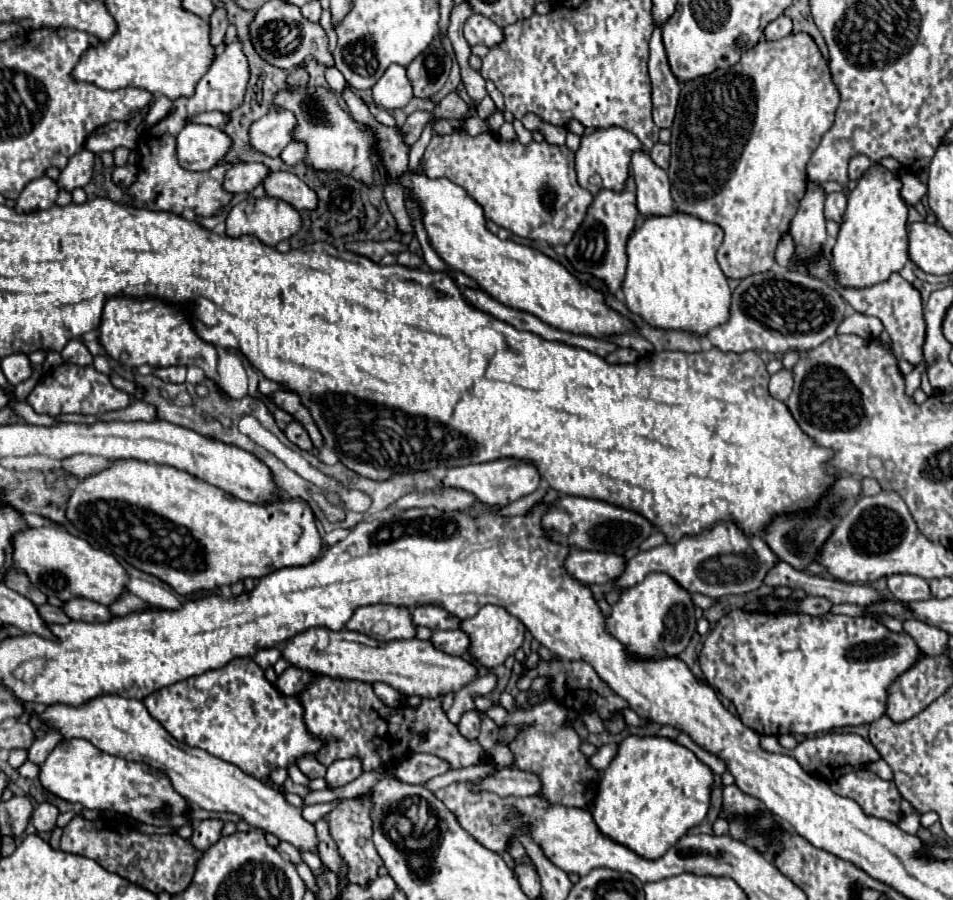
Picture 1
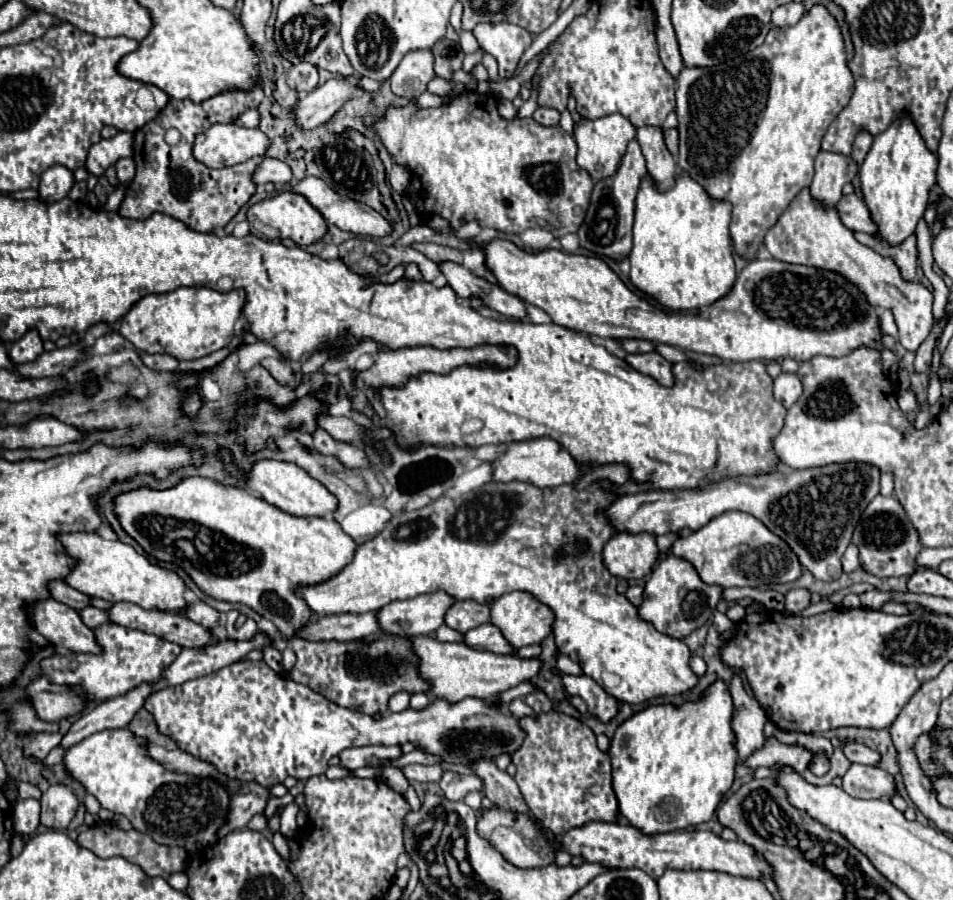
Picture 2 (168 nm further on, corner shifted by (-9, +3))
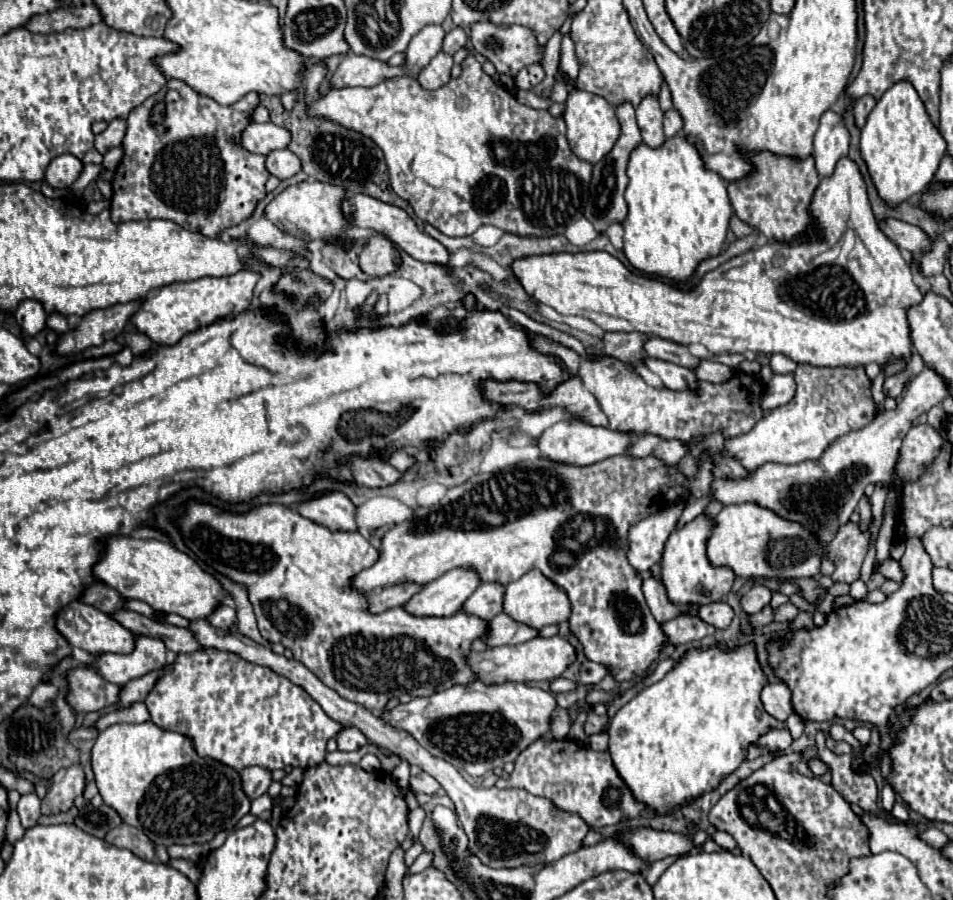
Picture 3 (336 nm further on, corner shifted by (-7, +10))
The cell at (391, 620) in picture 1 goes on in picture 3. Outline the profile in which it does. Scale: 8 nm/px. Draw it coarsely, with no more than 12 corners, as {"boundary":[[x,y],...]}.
{"boundary":[[450,570],[402,608],[452,616],[480,586],[474,570]]}

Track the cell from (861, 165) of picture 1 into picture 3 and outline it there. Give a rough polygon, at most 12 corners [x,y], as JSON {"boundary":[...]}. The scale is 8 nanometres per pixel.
{"boundary":[[870,96],[854,104],[854,124],[866,124],[876,100]]}

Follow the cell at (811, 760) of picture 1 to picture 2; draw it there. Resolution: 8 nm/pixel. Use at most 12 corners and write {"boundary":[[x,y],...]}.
{"boundary":[[770,737],[746,759],[756,767],[808,769],[812,753]]}

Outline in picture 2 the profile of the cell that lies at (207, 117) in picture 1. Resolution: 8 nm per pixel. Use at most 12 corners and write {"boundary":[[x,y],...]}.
{"boundary":[[248,109],[234,123],[242,127],[258,127],[258,109]]}

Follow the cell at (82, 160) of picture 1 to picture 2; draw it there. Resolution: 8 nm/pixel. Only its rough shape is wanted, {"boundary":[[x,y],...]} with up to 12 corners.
{"boundary":[[118,131],[90,147],[86,169],[104,171],[132,157],[132,133]]}

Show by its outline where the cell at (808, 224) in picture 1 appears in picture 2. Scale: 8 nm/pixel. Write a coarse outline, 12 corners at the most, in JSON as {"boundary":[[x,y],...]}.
{"boundary":[[820,151],[810,191],[826,207],[842,197],[858,167],[852,157]]}

